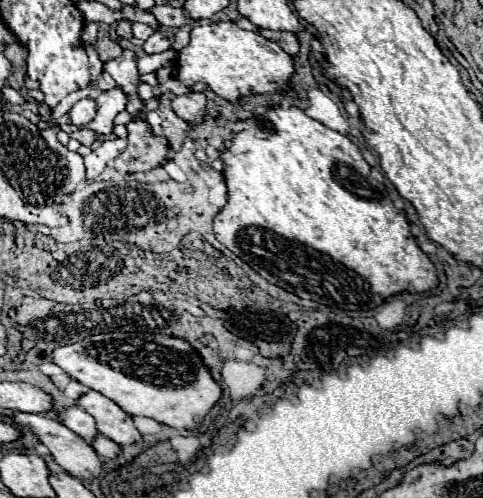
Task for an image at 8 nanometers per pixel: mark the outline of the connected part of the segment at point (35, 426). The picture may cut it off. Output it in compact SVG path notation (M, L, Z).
M25 412L13 414L11 418L13 418L13 422L17 422L19 426L31 428L31 430L37 434L37 438L51 450L55 462L57 462L65 472L69 472L71 476L81 478L81 480L93 480L93 478L97 478L97 476L101 474L103 464L101 464L101 458L97 456L97 452L93 450L93 446L87 444L81 436L77 436L75 432L71 432L71 430L69 430L67 426L63 426L61 422L53 420L53 418L47 416L47 414L25 414Z

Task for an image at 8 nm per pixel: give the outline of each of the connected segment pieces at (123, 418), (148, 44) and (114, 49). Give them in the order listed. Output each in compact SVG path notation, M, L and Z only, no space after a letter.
M91 390L79 398L79 406L95 418L97 430L113 442L121 446L141 442L141 434L135 428L133 418L103 394Z
M155 30L151 38L145 40L143 50L145 54L155 54L155 52L165 52L173 44L173 32L171 30Z
M99 24L97 30L97 40L95 40L95 50L101 58L101 62L109 62L113 58L117 58L123 50L119 46L119 42L113 42L109 36L109 26L107 24Z

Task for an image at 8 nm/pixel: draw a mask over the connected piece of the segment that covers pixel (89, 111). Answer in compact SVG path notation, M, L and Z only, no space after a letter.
M83 98L73 104L69 110L69 118L75 126L87 126L95 118L95 102L91 98Z

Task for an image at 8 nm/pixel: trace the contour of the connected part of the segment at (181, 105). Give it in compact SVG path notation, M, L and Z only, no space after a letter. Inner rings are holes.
M189 92L185 96L177 96L173 98L171 106L173 112L189 126L197 126L205 118L205 96L201 92Z

